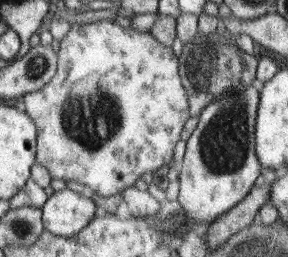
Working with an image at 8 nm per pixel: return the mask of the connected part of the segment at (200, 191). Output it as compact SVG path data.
M243 50L239 54L244 60L242 71L243 84L248 85L244 88L242 96L224 96L220 100L212 101L200 113L198 124L193 135L187 140L185 155L180 169L179 182L180 192L178 202L186 212L187 218L200 222L207 222L210 226L221 214L234 208L252 189L261 183L261 166L256 154L255 128L257 112L259 107L260 92L254 87L252 82L256 78L258 59L255 55L250 55Z

